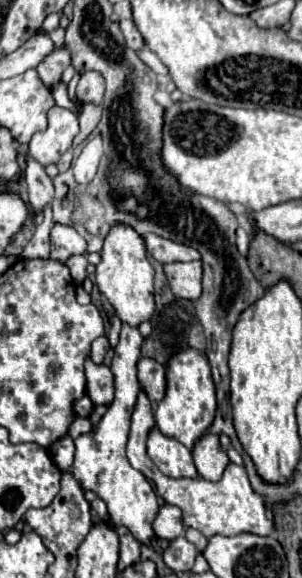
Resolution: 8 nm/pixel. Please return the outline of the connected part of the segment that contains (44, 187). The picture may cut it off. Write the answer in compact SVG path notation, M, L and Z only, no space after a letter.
M30 153L24 155L26 159L26 185L28 185L28 199L30 199L30 211L40 213L46 205L54 199L54 185L52 179L46 175L44 167L32 159Z

